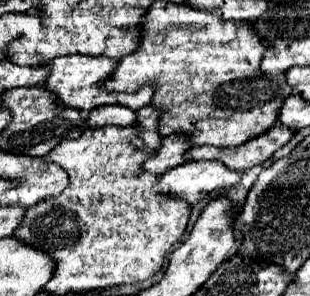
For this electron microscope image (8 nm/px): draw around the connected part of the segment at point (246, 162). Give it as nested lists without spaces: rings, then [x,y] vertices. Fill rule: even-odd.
[[[285,124],[273,126],[269,132],[257,136],[257,140],[249,140],[247,144],[241,144],[237,148],[193,148],[191,154],[195,160],[201,158],[213,158],[221,160],[229,170],[245,172],[253,166],[259,166],[267,162],[281,146],[285,146],[291,140],[293,132],[285,128]]]

